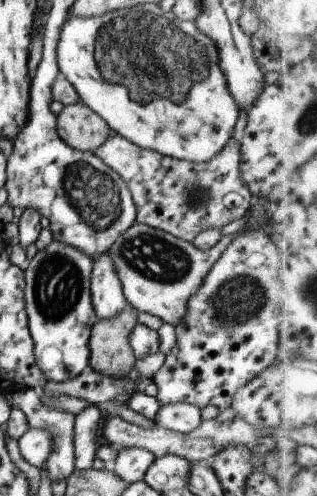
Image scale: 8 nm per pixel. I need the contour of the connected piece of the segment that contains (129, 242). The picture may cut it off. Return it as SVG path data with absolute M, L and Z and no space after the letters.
M133 223L127 231L124 231L117 237L117 241L108 249L109 255L113 257L113 265L117 269L117 275L122 283L123 295L127 304L137 312L151 313L151 315L159 316L164 323L171 325L179 325L181 321L185 321L183 317L187 315L187 301L197 293L197 289L203 285L207 273L211 271L211 267L217 263L217 259L229 243L237 237L237 234L223 236L217 245L214 245L209 251L201 251L197 249L192 242L179 239L166 231L153 228L147 224Z

